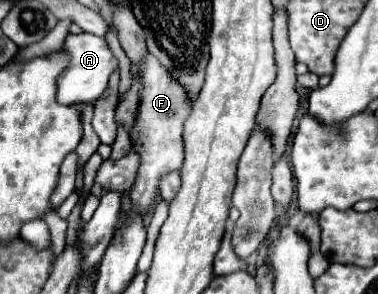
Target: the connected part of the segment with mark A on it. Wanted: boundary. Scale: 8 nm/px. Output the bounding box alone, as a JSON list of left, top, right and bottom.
[57,32,117,106]

